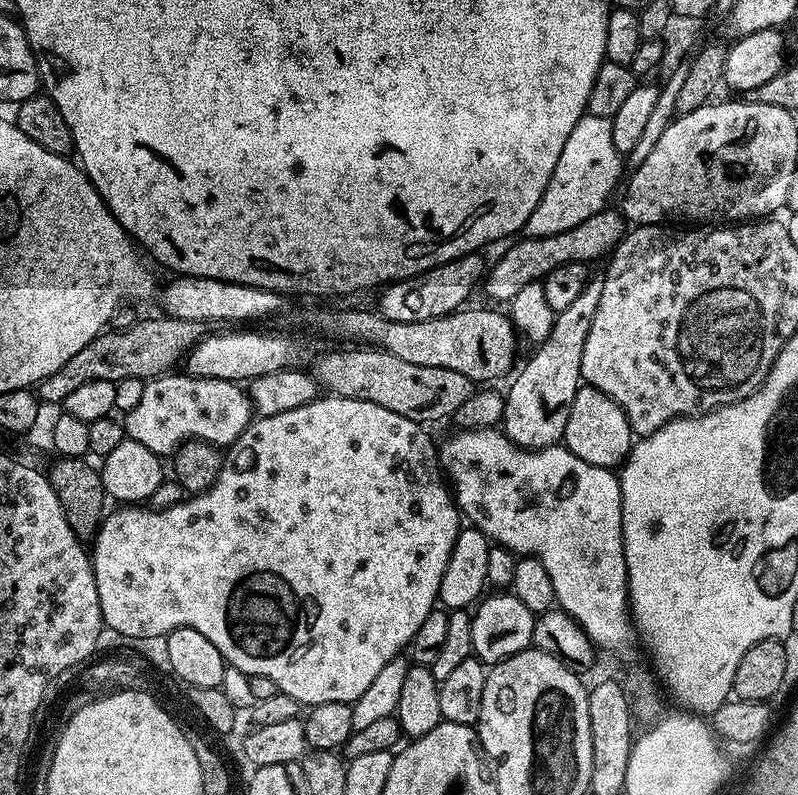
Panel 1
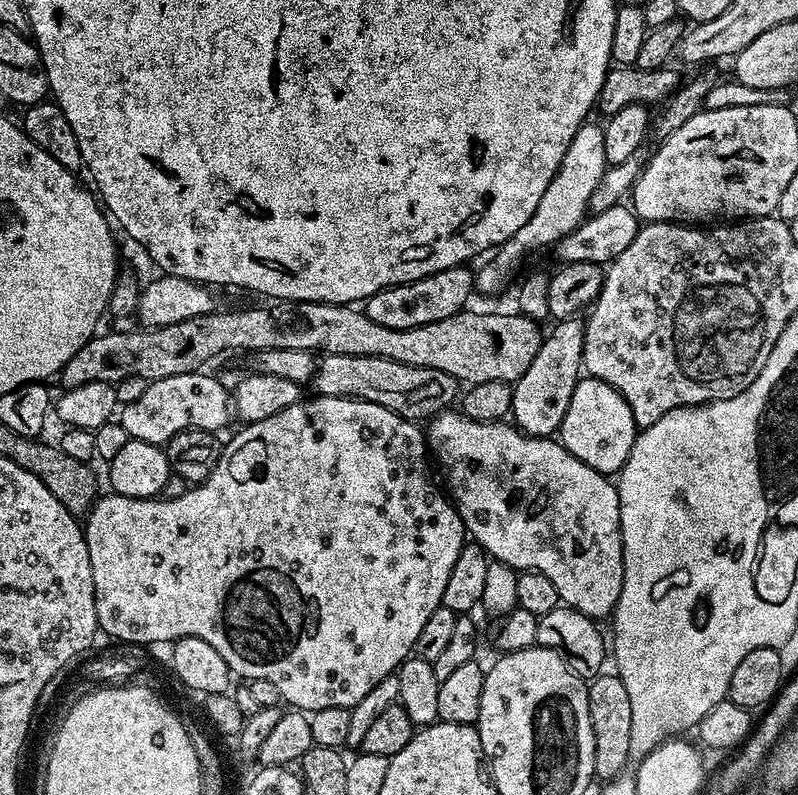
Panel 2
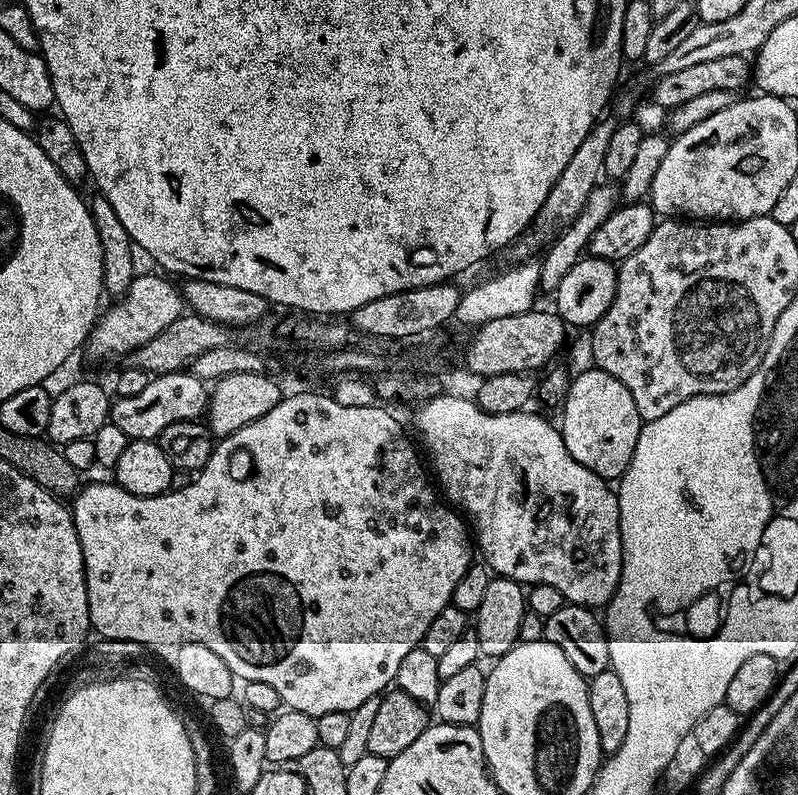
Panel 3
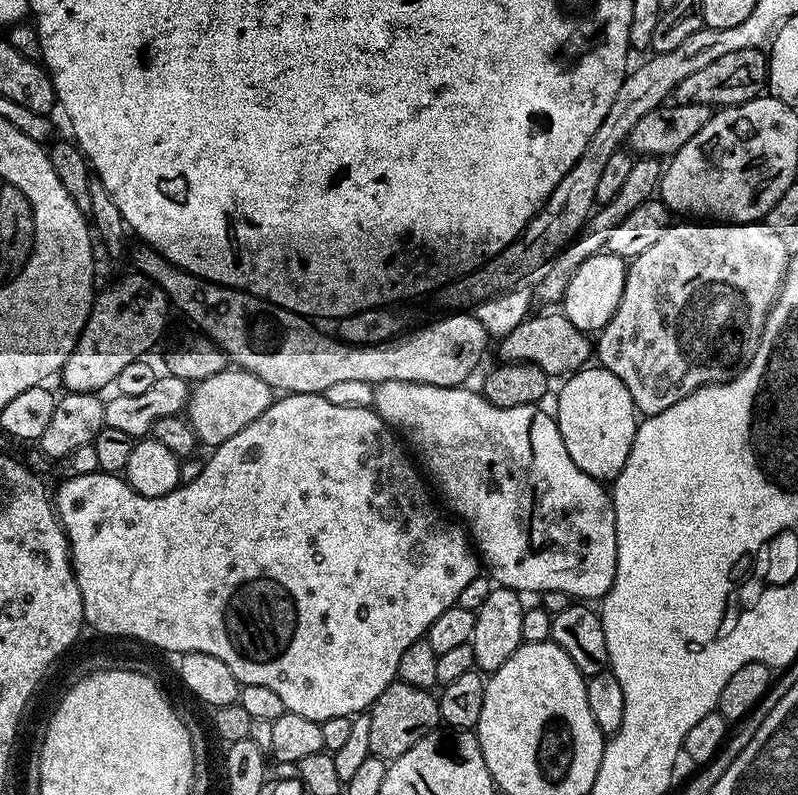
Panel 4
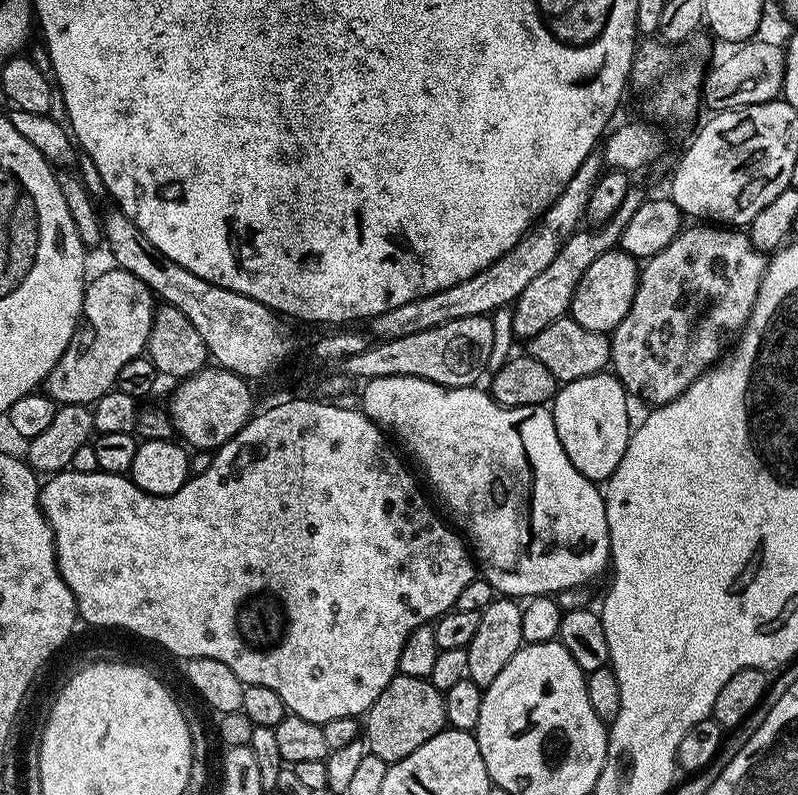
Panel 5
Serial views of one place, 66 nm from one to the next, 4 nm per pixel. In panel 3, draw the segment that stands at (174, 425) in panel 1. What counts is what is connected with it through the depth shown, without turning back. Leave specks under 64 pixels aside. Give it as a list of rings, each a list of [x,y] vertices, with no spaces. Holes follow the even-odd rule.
[[[191,371],[167,372],[165,376],[153,375],[149,385],[137,395],[116,398],[110,404],[110,423],[118,426],[129,440],[156,440],[170,426],[170,422],[200,420],[205,415],[210,399],[205,381],[193,376]]]

